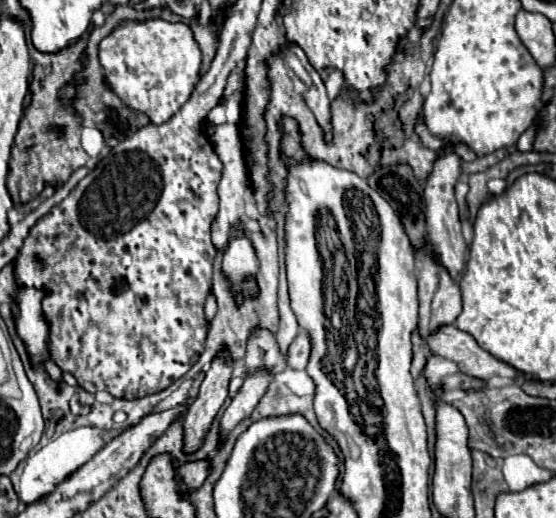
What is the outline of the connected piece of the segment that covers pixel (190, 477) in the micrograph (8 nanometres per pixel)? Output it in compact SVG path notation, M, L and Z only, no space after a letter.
M197 461L197 463L183 465L179 469L179 473L183 475L183 479L185 479L185 483L187 483L189 489L197 489L205 481L205 477L207 477L209 471L207 471L207 463L205 461Z

